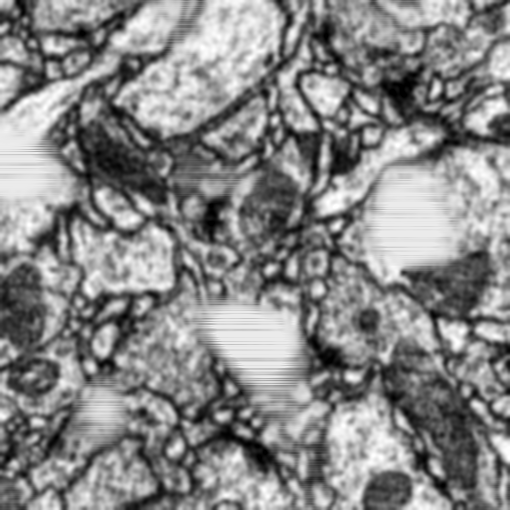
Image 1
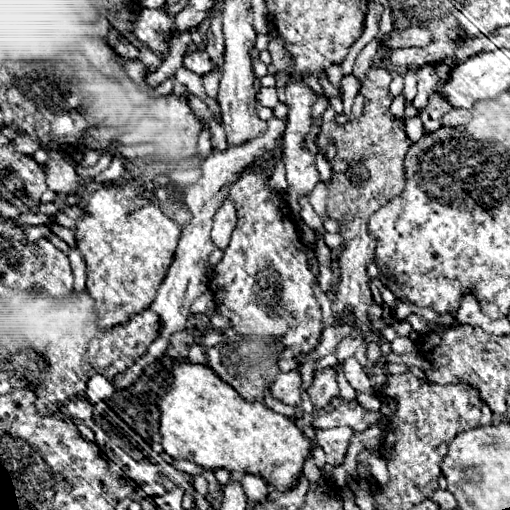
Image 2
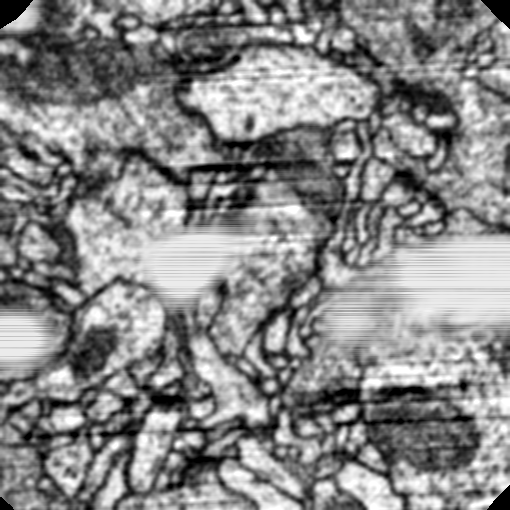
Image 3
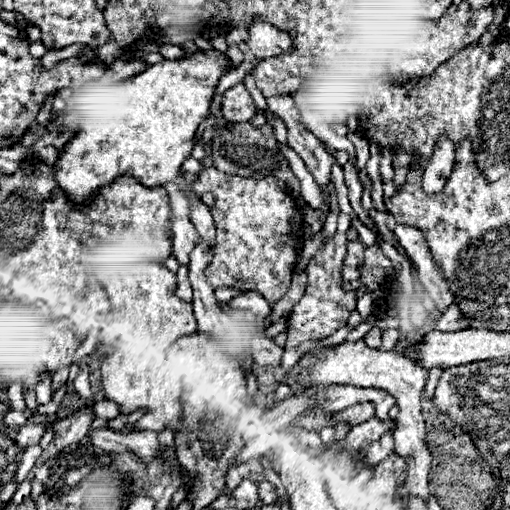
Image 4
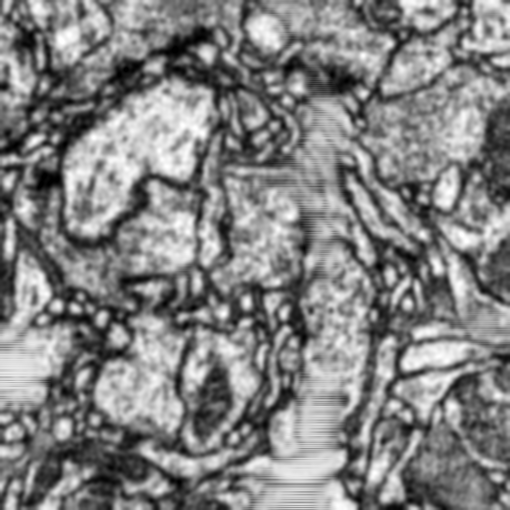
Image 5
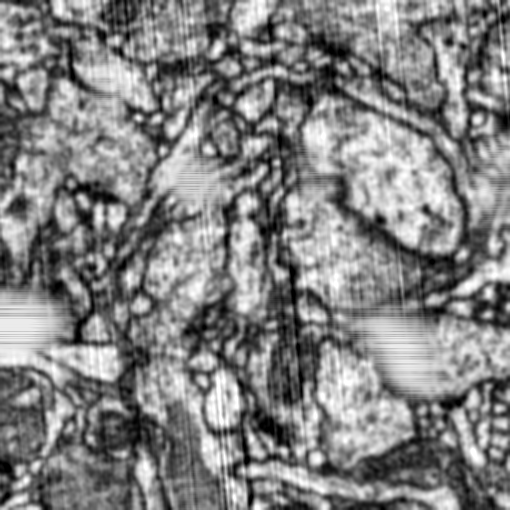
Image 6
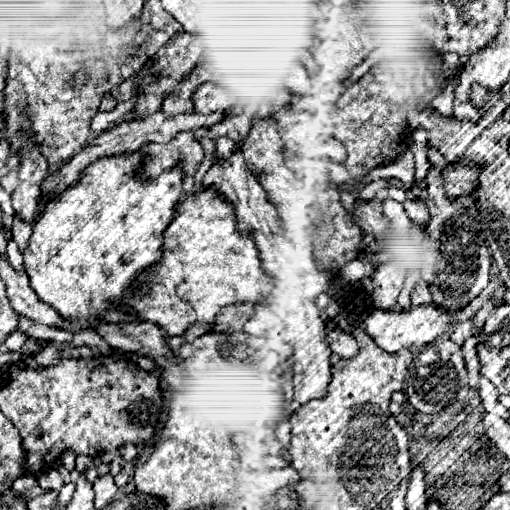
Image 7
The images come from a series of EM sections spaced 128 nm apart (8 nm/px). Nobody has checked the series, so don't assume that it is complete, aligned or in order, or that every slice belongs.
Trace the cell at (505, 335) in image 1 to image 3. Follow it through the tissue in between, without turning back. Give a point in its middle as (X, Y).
(369, 456)

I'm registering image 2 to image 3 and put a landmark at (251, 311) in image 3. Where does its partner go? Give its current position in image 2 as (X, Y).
(275, 203)

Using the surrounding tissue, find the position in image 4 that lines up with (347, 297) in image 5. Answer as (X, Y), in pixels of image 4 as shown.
(337, 290)

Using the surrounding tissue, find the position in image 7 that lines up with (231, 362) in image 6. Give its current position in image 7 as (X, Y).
(297, 346)

